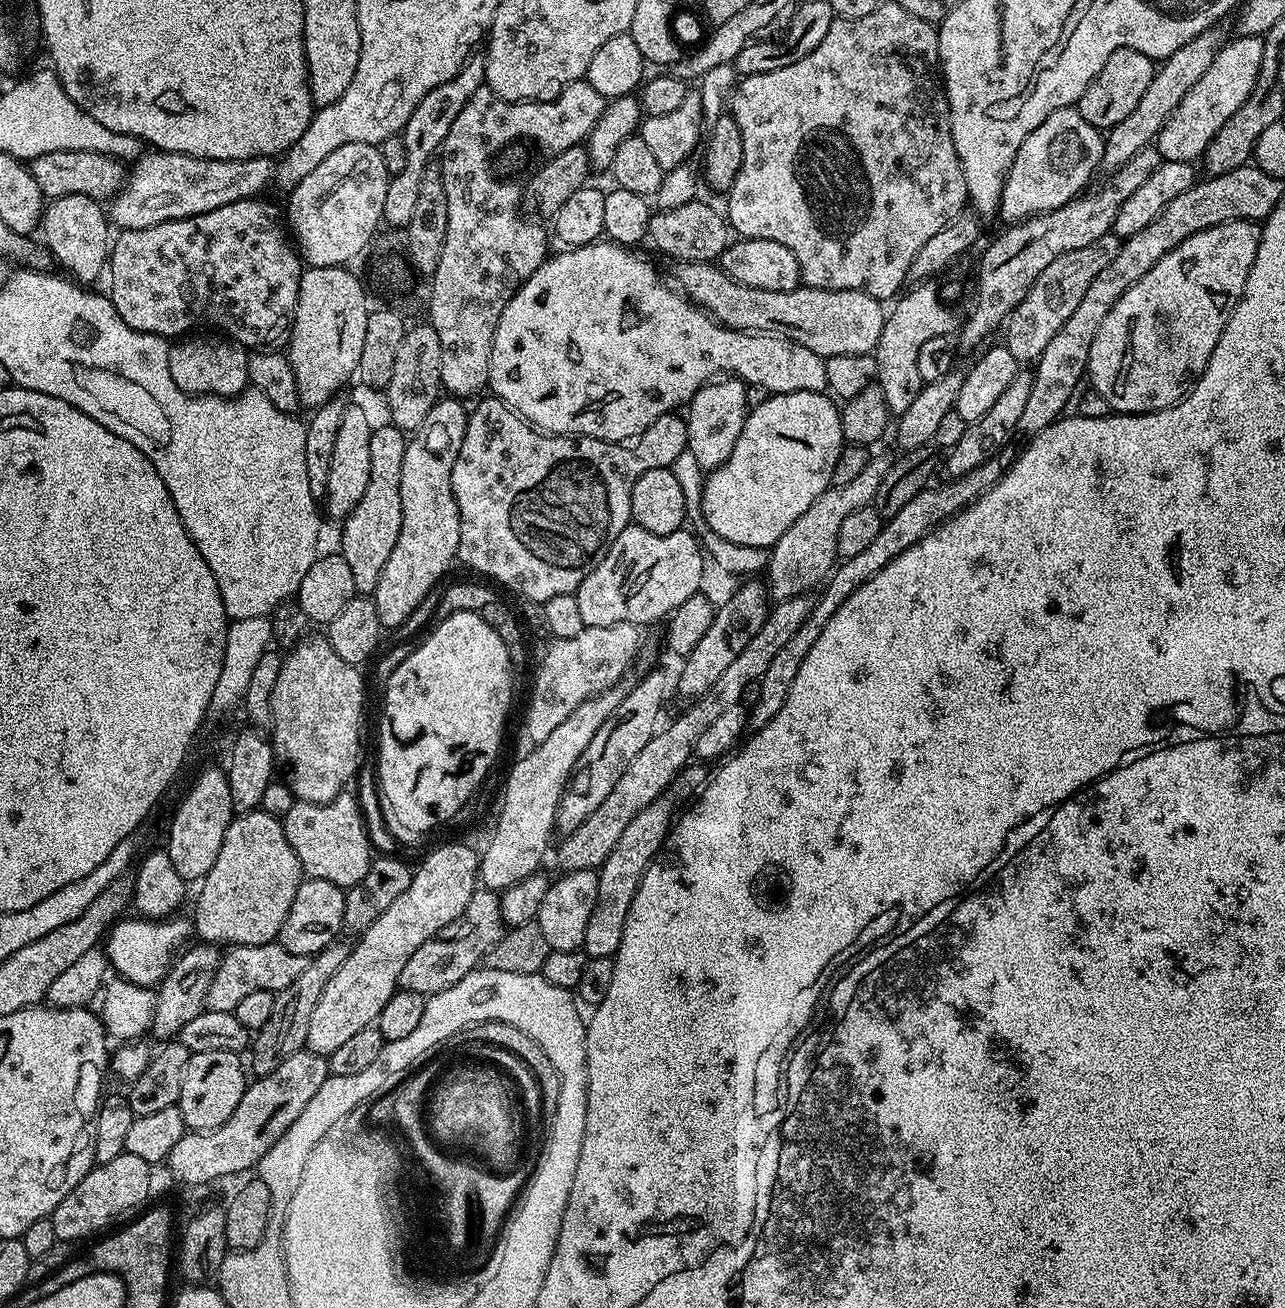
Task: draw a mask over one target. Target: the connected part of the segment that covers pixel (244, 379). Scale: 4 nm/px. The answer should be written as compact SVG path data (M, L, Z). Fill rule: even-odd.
M188 334L177 339L168 349L168 361L170 362L170 378L179 386L181 392L187 392L189 396L222 396L231 398L243 392L249 387L248 383L248 357L249 353L241 345L228 338L216 336L196 336L200 334Z

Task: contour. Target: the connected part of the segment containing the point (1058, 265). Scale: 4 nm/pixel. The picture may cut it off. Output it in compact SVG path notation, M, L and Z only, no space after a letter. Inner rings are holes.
M1109 234L1098 238L1098 242L1090 242L1090 246L1082 246L1082 250L1070 250L1070 254L1062 254L1038 274L1038 278L1030 286L1030 290L1022 298L1022 302L1014 309L1011 316L1006 321L1008 328L1008 340L1006 347L1014 358L1021 362L1035 362L1046 350L1050 343L1050 338L1058 334L1058 329L1074 314L1074 309L1078 307L1078 302L1086 295L1086 289L1090 282L1099 274L1105 266L1110 266L1118 254L1121 237Z

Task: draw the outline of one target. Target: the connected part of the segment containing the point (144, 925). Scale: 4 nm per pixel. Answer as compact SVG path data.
M121 918L106 933L106 955L111 971L117 977L128 980L138 987L151 989L159 985L174 963L174 953L180 943L190 936L190 924L181 918L146 920Z

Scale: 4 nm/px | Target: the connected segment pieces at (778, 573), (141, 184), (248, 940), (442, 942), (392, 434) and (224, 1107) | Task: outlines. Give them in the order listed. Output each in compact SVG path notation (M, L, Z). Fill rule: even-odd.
M869 455L865 469L858 474L858 478L854 478L854 482L846 482L846 486L829 486L822 495L814 498L810 510L806 510L802 518L797 518L794 526L790 526L790 530L786 530L786 534L782 534L782 538L772 545L768 553L766 587L773 601L811 593L811 588L816 583L819 585L833 571L838 560L838 529L849 514L854 514L854 510L862 510L875 501L878 486L882 486L882 478L886 478L892 462L891 455Z
M148 150L131 165L124 186L112 197L106 215L117 229L158 226L171 220L185 220L230 202L250 200L274 180L274 164L267 156L245 160L207 160L177 152Z
M263 810L233 815L226 830L226 838L222 838L222 850L218 850L218 859L214 866L210 866L199 885L201 888L196 896L195 935L197 932L200 935L197 937L203 943L217 946L273 943L279 937L282 922L286 922L286 914L290 914L290 902L294 902L294 894L298 894L301 879L298 854L294 854L294 850L290 850L290 842L286 842L281 817L271 816Z
M477 890L471 893L466 906L460 909L458 918L454 918L454 922L450 922L450 926L443 928L437 936L431 936L426 942L422 942L422 946L418 946L418 950L414 950L414 954L410 954L406 966L402 966L402 974L398 974L399 991L414 990L427 998L434 992L441 992L454 986L454 982L462 982L462 978L466 978L466 974L481 967L484 956L503 938L505 931L504 919L500 917L499 895L491 890Z
M390 422L373 427L370 434L370 483L362 502L342 521L339 555L346 558L354 577L357 593L375 593L378 578L382 578L382 566L386 566L394 545L398 542L398 530L402 530L402 458L406 458L408 441L405 433Z
M206 1050L189 1055L186 1070L182 1070L182 1094L178 1105L185 1129L209 1132L222 1126L222 1122L238 1110L238 1102L242 1102L246 1087L246 1064L240 1059L230 1050Z

